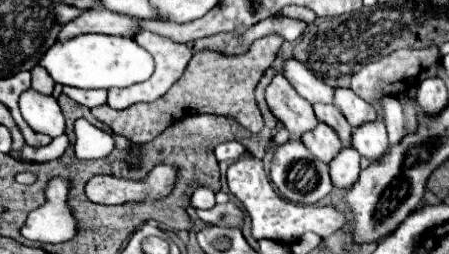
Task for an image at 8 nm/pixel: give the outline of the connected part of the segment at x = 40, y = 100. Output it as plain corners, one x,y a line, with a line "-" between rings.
28,88
20,96
20,112
32,130
52,138
64,134
64,116
54,96
46,96
34,88

